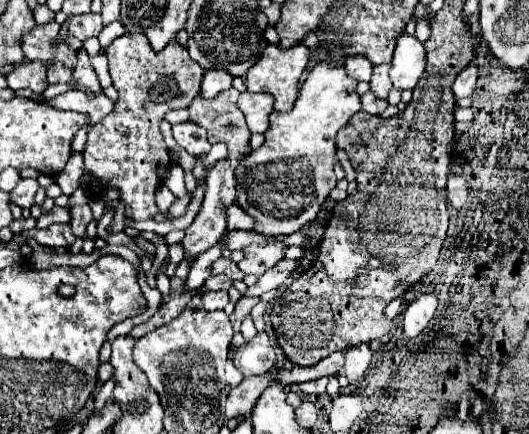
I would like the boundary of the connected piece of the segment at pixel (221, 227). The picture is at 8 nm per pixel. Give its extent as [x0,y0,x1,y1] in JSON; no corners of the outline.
[182,158,236,262]

